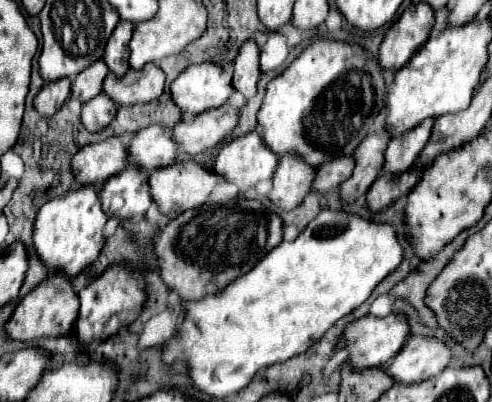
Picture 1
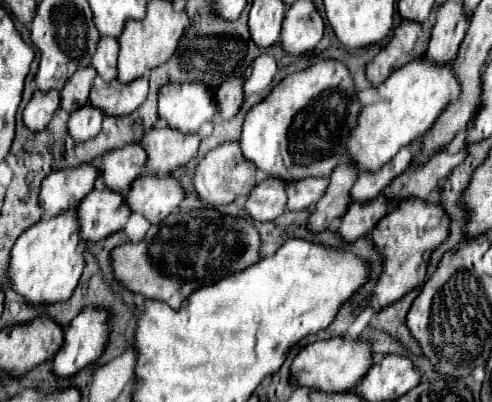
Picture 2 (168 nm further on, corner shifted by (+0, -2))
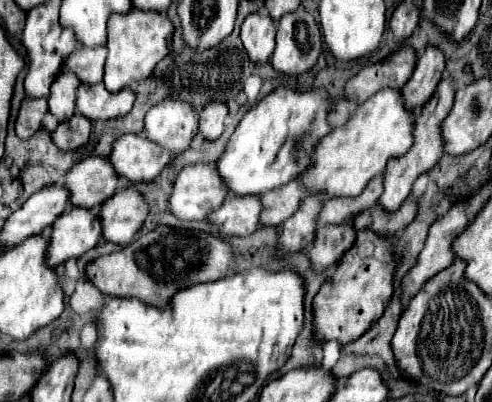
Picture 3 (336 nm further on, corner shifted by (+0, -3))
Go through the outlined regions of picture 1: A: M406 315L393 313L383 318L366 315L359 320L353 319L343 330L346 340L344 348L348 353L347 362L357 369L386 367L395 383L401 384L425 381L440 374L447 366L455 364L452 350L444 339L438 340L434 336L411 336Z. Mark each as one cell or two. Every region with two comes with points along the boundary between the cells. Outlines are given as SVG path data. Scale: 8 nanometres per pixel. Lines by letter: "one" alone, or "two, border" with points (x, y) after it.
A: two, border (410, 335), (399, 351), (386, 367)

